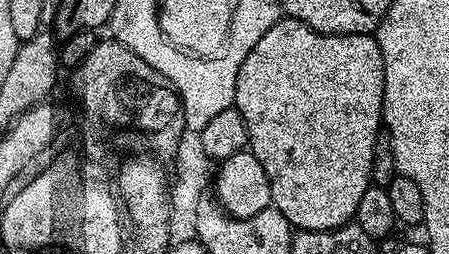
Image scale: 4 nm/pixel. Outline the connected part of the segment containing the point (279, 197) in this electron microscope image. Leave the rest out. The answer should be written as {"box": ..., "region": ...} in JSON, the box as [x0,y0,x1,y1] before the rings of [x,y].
{"box":[234,18,384,230],"region":[[[283,18],[277,20],[252,46],[248,58],[238,71],[236,78],[236,98],[234,107],[238,108],[247,126],[248,151],[255,156],[264,166],[264,174],[268,174],[268,182],[272,190],[271,205],[277,208],[284,218],[288,218],[291,229],[294,230],[332,230],[342,228],[345,224],[353,221],[356,214],[356,206],[360,206],[360,197],[364,190],[372,186],[370,179],[370,167],[372,166],[372,154],[376,146],[376,134],[383,131],[382,103],[384,102],[384,54],[380,54],[380,46],[373,35],[365,32],[353,32],[347,36],[329,36],[323,32],[312,30],[304,22]]]}

